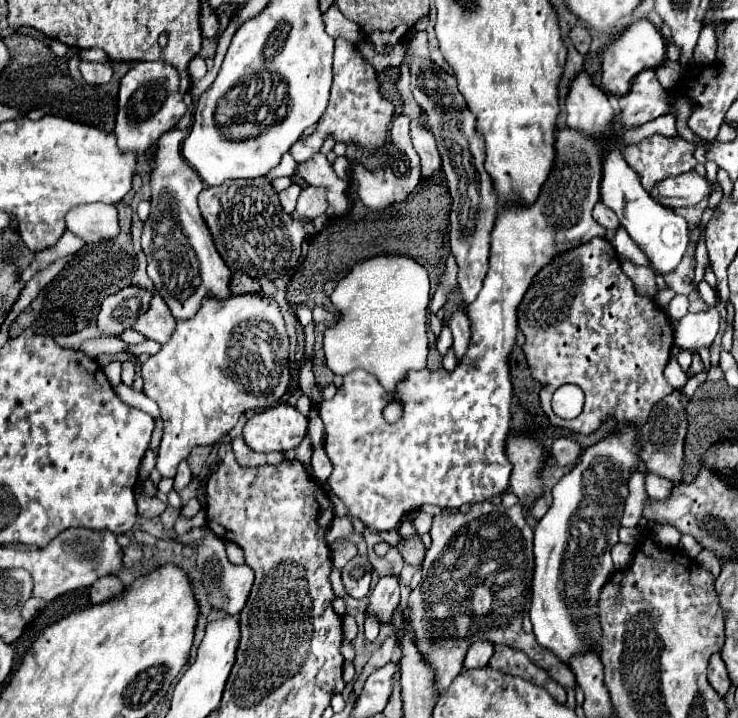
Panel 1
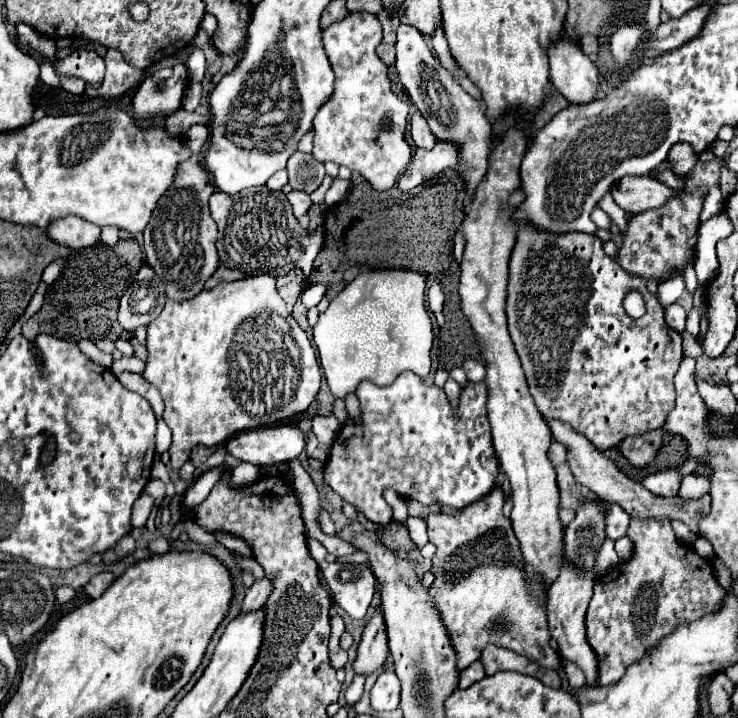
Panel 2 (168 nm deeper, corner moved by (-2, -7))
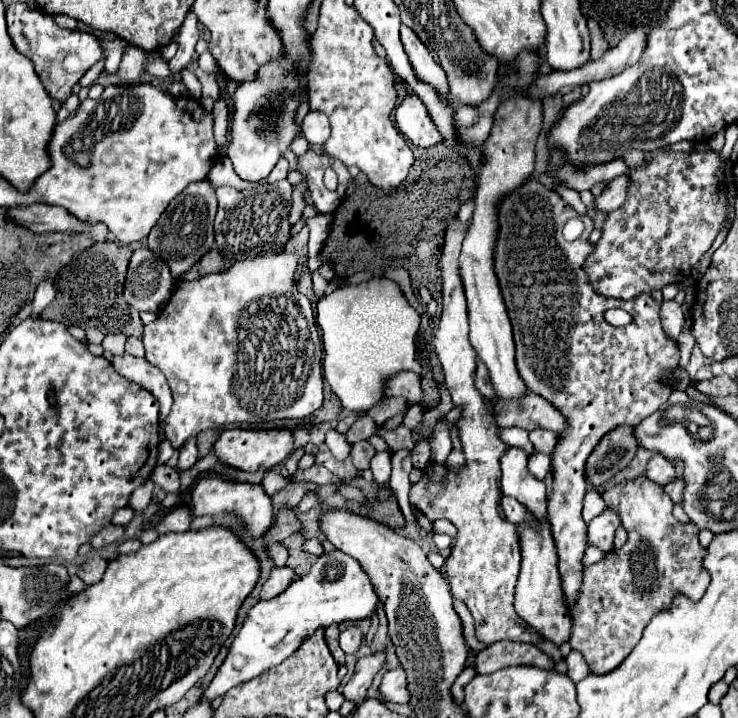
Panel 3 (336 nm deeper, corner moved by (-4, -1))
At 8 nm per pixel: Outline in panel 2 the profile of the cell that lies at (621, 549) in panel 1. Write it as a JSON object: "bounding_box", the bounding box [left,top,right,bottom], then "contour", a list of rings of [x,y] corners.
{"bounding_box":[615,536,633,562],"contour":[[[623,536],[623,538],[619,538],[615,542],[615,552],[617,552],[621,562],[625,562],[625,560],[629,560],[633,556],[633,548],[631,548],[631,542],[629,542],[627,536]]]}

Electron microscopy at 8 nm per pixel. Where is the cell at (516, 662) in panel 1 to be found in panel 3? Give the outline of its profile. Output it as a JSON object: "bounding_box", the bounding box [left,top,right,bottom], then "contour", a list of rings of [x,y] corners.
{"bounding_box":[475,642,555,674],"contour":[[[495,642],[477,652],[475,670],[477,674],[493,674],[507,666],[529,664],[543,670],[553,670],[555,662],[533,644],[523,642]]]}

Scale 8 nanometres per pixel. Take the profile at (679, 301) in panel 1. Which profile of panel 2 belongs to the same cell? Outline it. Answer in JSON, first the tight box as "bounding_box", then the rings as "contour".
{"bounding_box":[665,304,687,332],"contour":[[[671,304],[671,306],[665,308],[667,326],[673,328],[675,332],[683,332],[685,330],[685,316],[687,316],[687,312],[679,304]]]}

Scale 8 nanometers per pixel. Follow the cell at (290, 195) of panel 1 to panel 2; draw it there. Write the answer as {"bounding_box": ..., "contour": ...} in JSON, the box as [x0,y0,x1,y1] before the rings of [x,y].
{"bounding_box":[287,190,313,218],"contour":[[[291,190],[291,192],[287,194],[287,200],[289,200],[291,206],[293,206],[293,214],[295,214],[295,218],[305,216],[307,210],[311,208],[311,204],[313,204],[313,202],[309,200],[309,194],[299,192],[299,190]]]}

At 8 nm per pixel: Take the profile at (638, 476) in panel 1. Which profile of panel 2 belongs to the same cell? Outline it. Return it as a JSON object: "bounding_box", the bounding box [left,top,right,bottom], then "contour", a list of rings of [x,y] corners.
{"bounding_box":[605,504,631,540],"contour":[[[607,504],[605,506],[605,534],[611,540],[617,540],[621,536],[625,536],[627,526],[629,526],[631,516],[619,508],[617,504]]]}

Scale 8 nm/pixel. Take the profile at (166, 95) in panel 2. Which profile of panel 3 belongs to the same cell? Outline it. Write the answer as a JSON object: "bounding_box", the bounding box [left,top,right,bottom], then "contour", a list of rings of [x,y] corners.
{"bounding_box":[169,12,199,74],"contour":[[[193,12],[187,14],[179,34],[175,36],[175,42],[179,46],[177,54],[169,60],[169,70],[171,74],[179,74],[181,70],[187,68],[187,64],[193,60],[195,56],[195,44],[199,40],[199,28],[197,28],[197,16]]]}

